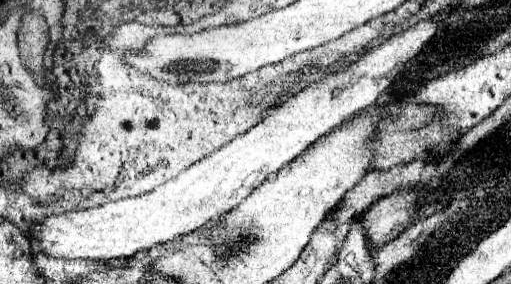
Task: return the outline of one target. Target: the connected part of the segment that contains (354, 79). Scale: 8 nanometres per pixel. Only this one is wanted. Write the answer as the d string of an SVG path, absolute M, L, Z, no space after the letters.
M440 17L434 21L420 21L414 27L384 39L380 45L364 51L356 61L338 67L320 81L288 97L284 103L270 109L258 125L232 139L216 153L190 165L186 171L158 189L84 211L52 215L48 221L34 227L30 237L34 237L40 249L50 257L110 261L134 257L140 251L204 229L244 201L266 181L270 173L276 173L288 165L288 161L312 145L312 141L340 125L344 119L352 117L356 111L372 107L376 99L392 85L396 75L404 71L406 63L412 61L436 35L442 23L444 19Z

